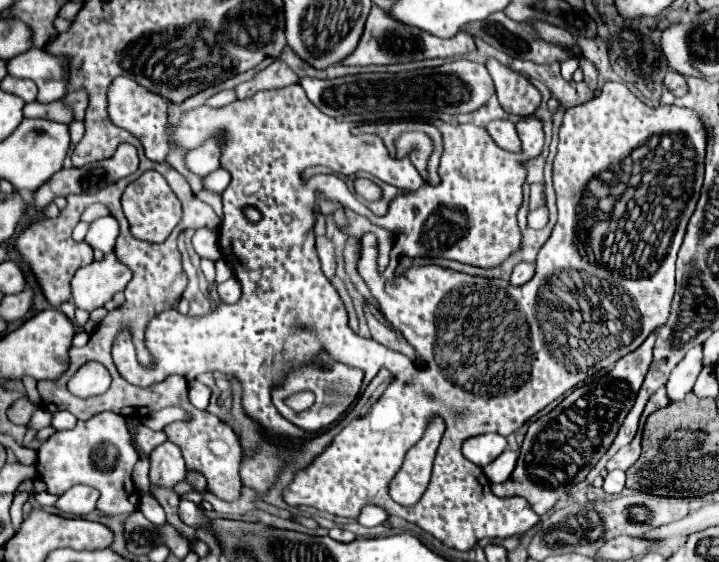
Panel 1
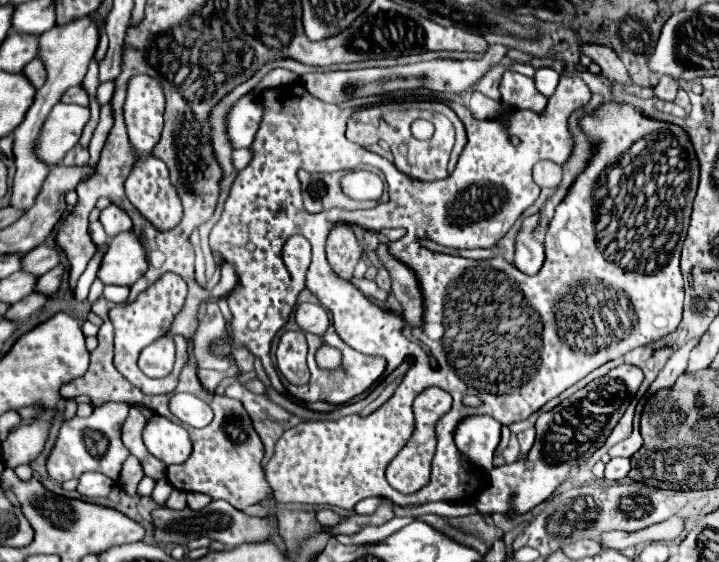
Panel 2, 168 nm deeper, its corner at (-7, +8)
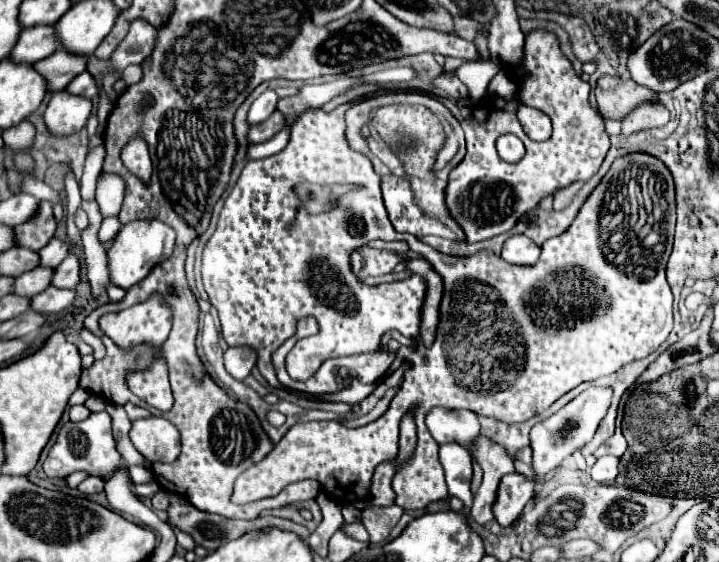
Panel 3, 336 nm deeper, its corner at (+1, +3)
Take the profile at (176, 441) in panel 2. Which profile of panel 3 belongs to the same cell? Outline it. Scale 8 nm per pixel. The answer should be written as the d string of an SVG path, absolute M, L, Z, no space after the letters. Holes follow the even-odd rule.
M160 417L136 419L130 429L130 441L152 463L172 463L180 455L178 429Z

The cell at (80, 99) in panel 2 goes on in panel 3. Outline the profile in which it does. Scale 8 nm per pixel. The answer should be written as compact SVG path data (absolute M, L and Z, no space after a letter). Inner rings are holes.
M88 71L76 75L72 79L72 83L68 83L68 87L64 89L68 91L70 95L78 95L78 97L86 97L86 99L96 99L96 93L98 93L98 87L96 87L96 81L92 79L92 75Z

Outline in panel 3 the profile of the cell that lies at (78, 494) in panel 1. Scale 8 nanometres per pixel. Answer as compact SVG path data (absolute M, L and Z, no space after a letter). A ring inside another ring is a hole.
M86 477L80 485L78 485L80 493L84 495L94 495L94 493L100 493L104 489L104 481L100 477Z

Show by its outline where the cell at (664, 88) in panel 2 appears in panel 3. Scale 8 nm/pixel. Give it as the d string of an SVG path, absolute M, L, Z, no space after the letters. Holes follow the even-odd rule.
M660 99L644 101L630 115L626 115L626 119L622 121L622 133L630 135L646 127L660 127L660 125L666 125L668 119L670 119L670 113Z

